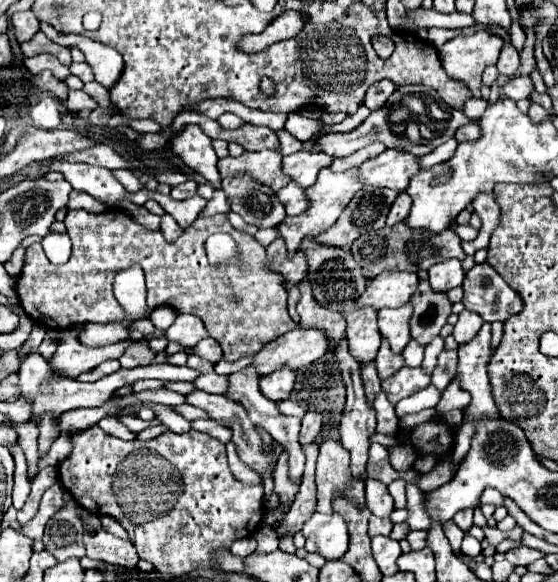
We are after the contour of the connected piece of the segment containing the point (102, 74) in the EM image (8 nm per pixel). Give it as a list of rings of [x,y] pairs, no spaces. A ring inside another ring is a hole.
[[[42,23],[40,25],[40,31],[52,39],[54,43],[58,45],[64,45],[64,47],[78,47],[84,55],[86,55],[86,63],[92,67],[94,75],[96,75],[96,81],[100,85],[104,85],[106,89],[110,89],[122,75],[122,69],[124,69],[124,63],[122,63],[122,57],[118,51],[114,51],[112,47],[108,45],[102,45],[98,41],[92,41],[88,37],[80,37],[80,35],[64,35],[64,33],[58,33],[52,25],[48,23]]]

